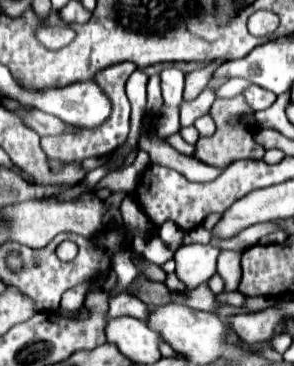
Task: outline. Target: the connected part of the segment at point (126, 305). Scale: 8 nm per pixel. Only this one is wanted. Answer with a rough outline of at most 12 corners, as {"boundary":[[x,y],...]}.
{"boundary":[[128,291],[112,295],[110,319],[146,319],[148,305]]}

